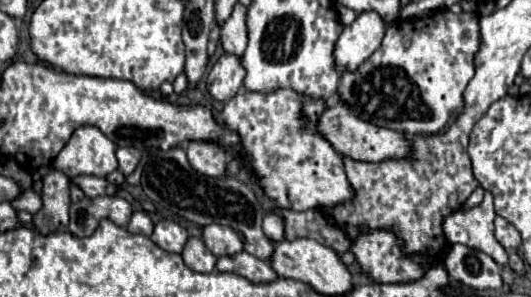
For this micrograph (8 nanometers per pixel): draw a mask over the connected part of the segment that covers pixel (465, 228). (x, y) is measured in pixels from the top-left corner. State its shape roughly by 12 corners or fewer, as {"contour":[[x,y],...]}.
{"contour":[[493,195],[443,219],[449,245],[463,243],[507,265],[497,243]]}

